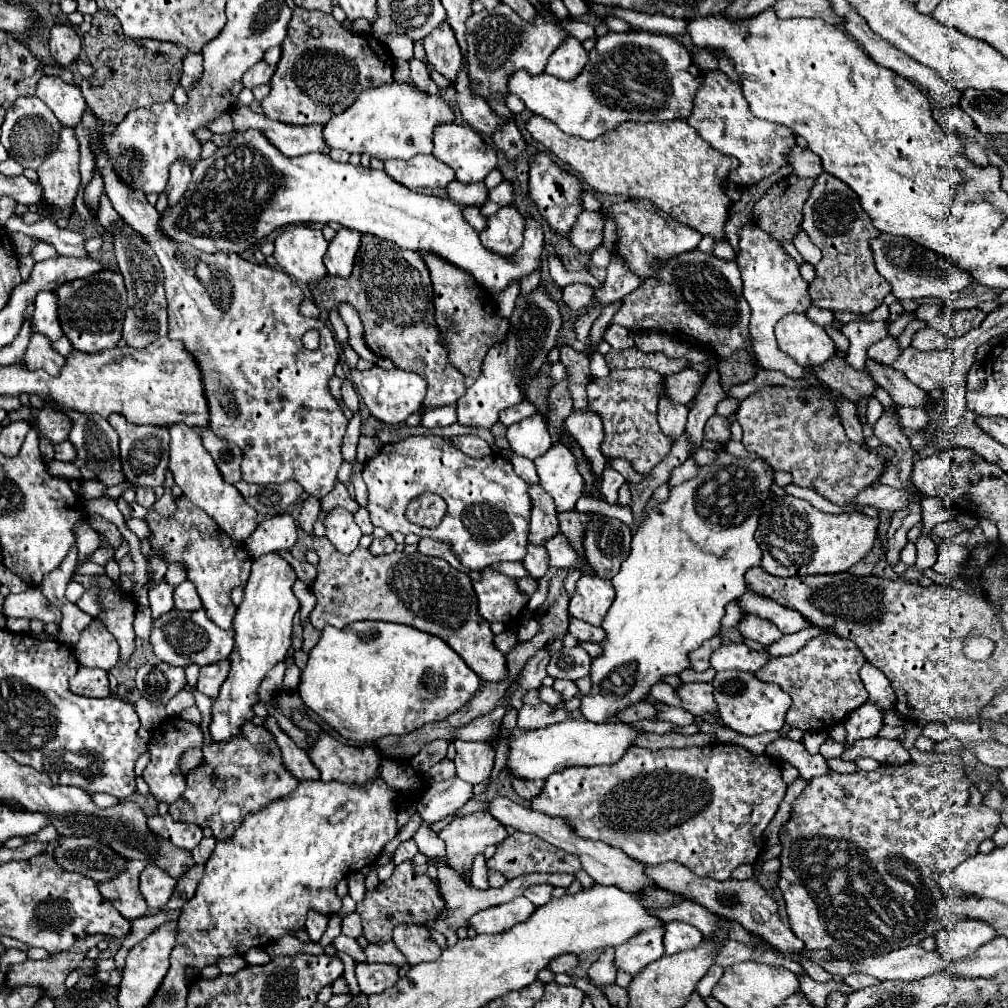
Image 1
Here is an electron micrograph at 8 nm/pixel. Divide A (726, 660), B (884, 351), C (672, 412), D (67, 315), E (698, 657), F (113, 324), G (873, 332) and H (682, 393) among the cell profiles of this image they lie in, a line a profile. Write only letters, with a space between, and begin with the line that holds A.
A
B
C
D F
E
G
H

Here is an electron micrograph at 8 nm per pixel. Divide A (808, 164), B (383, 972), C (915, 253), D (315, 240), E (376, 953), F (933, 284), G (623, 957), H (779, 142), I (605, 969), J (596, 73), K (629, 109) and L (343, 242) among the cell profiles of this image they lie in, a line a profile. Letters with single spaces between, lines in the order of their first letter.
A
B
C F
D
E
G
H
I
J K
L

